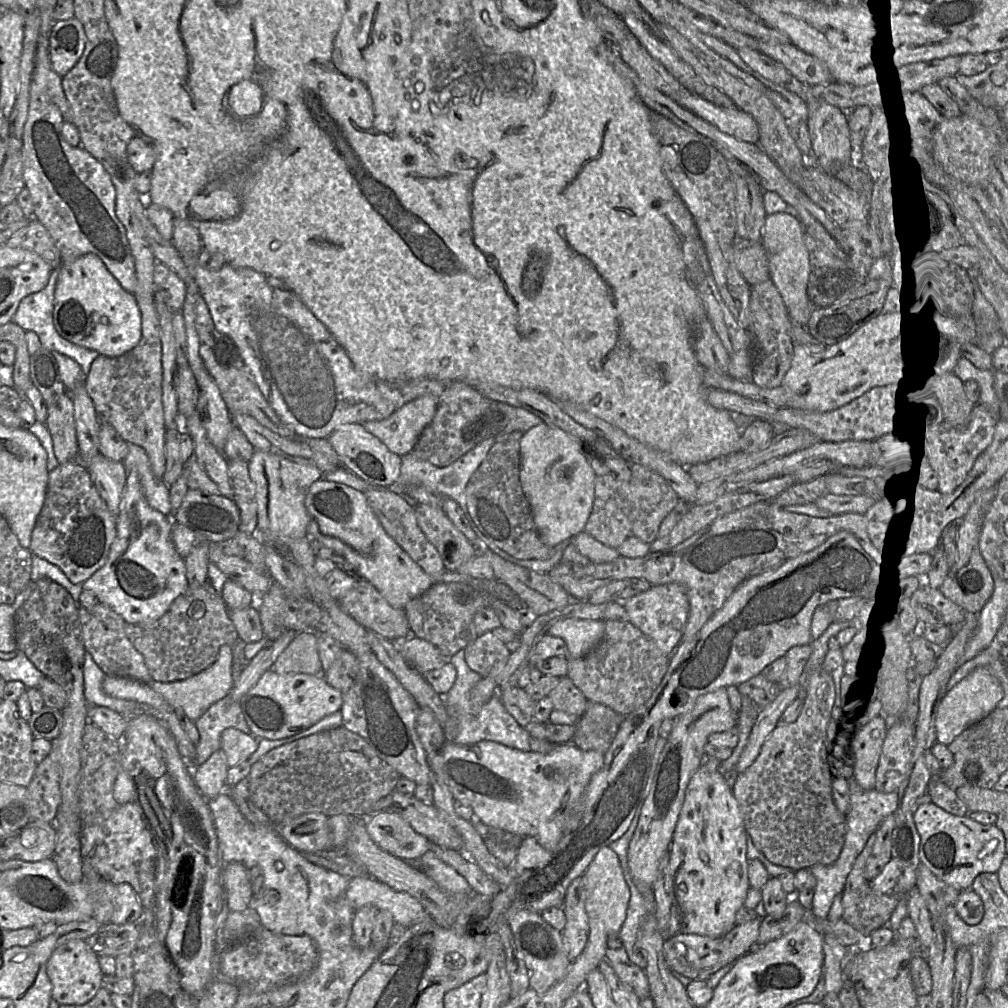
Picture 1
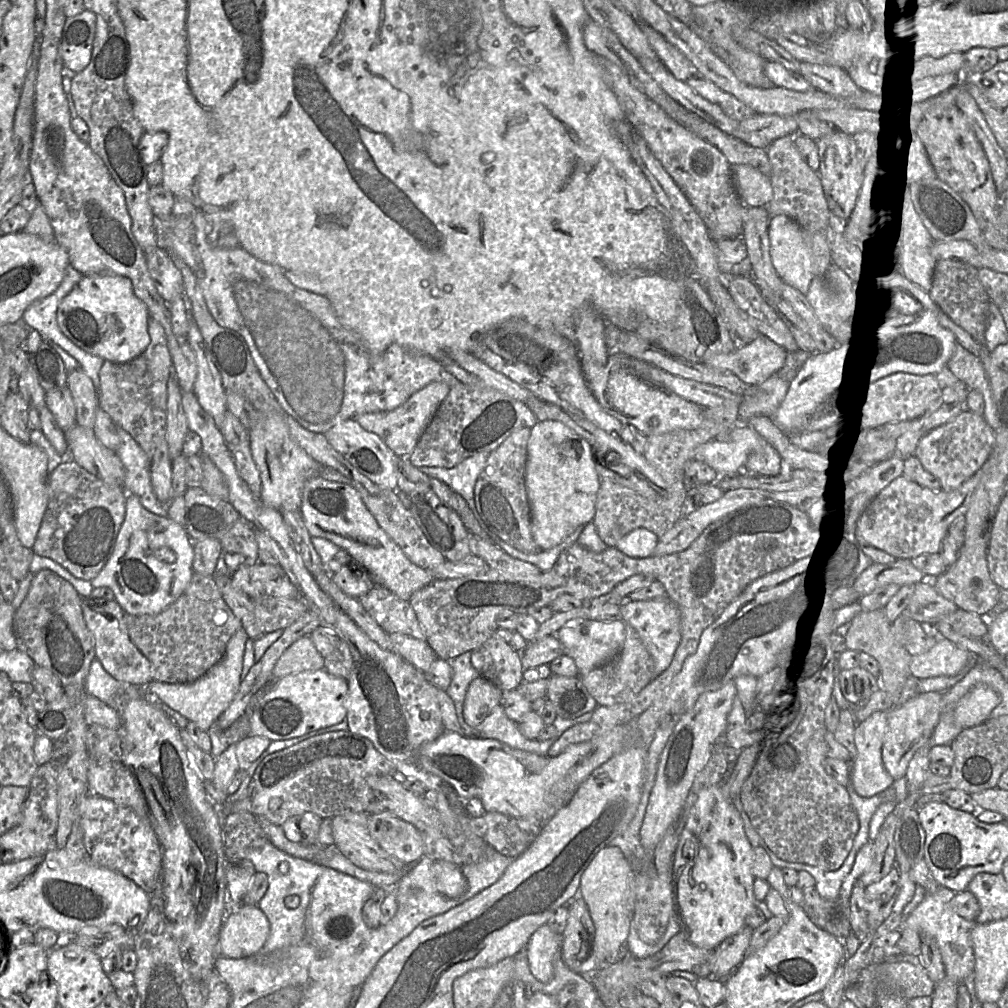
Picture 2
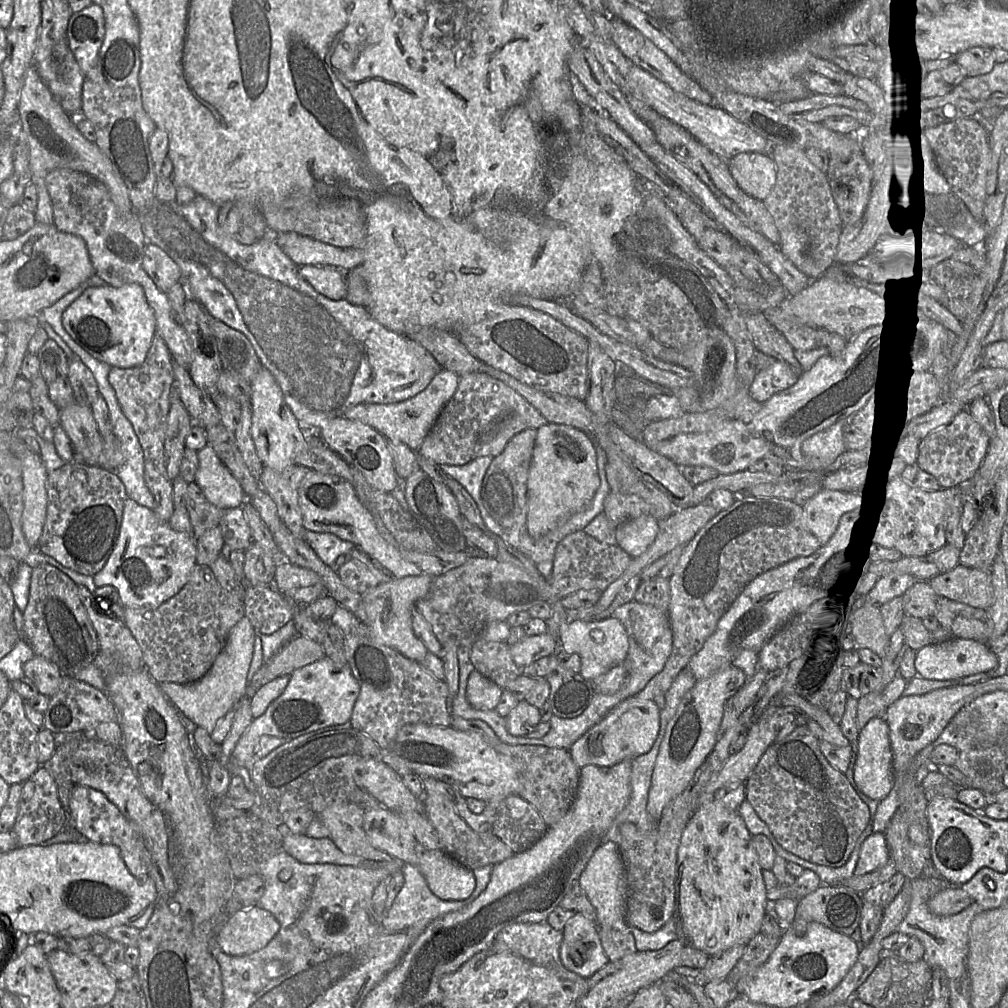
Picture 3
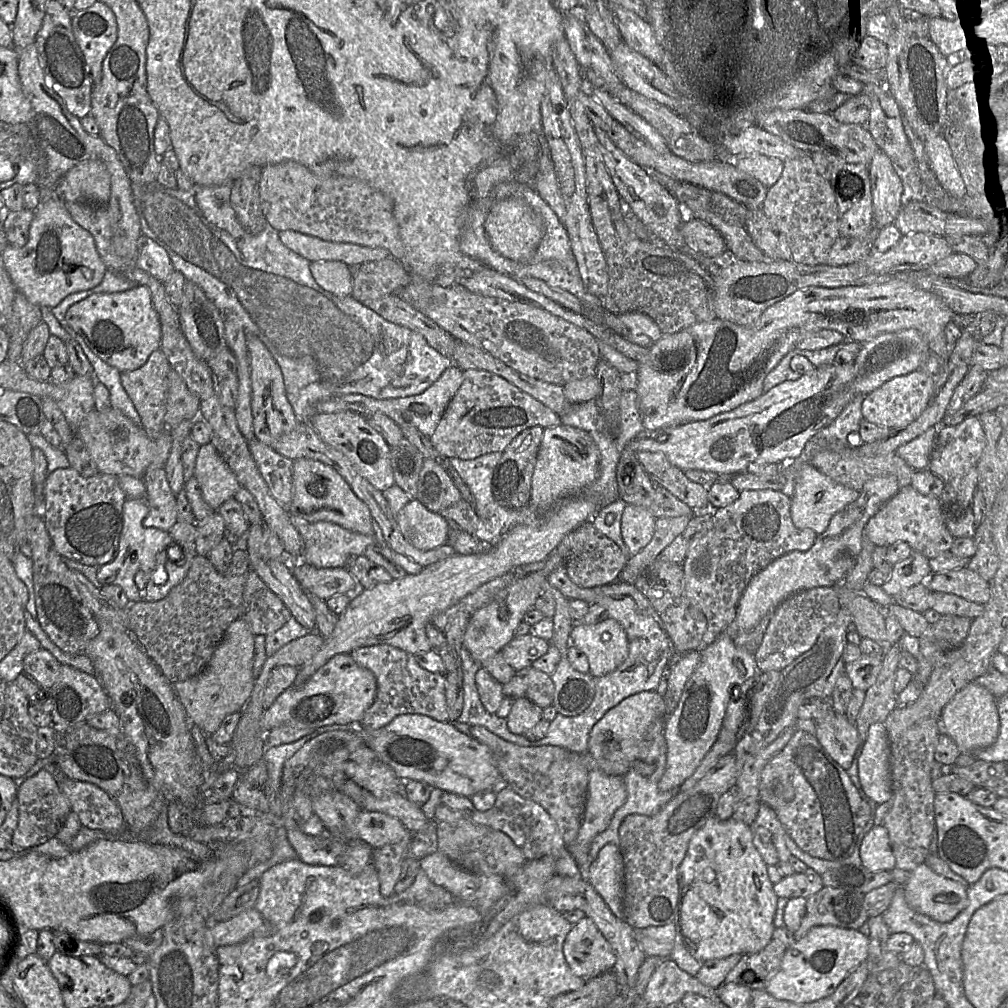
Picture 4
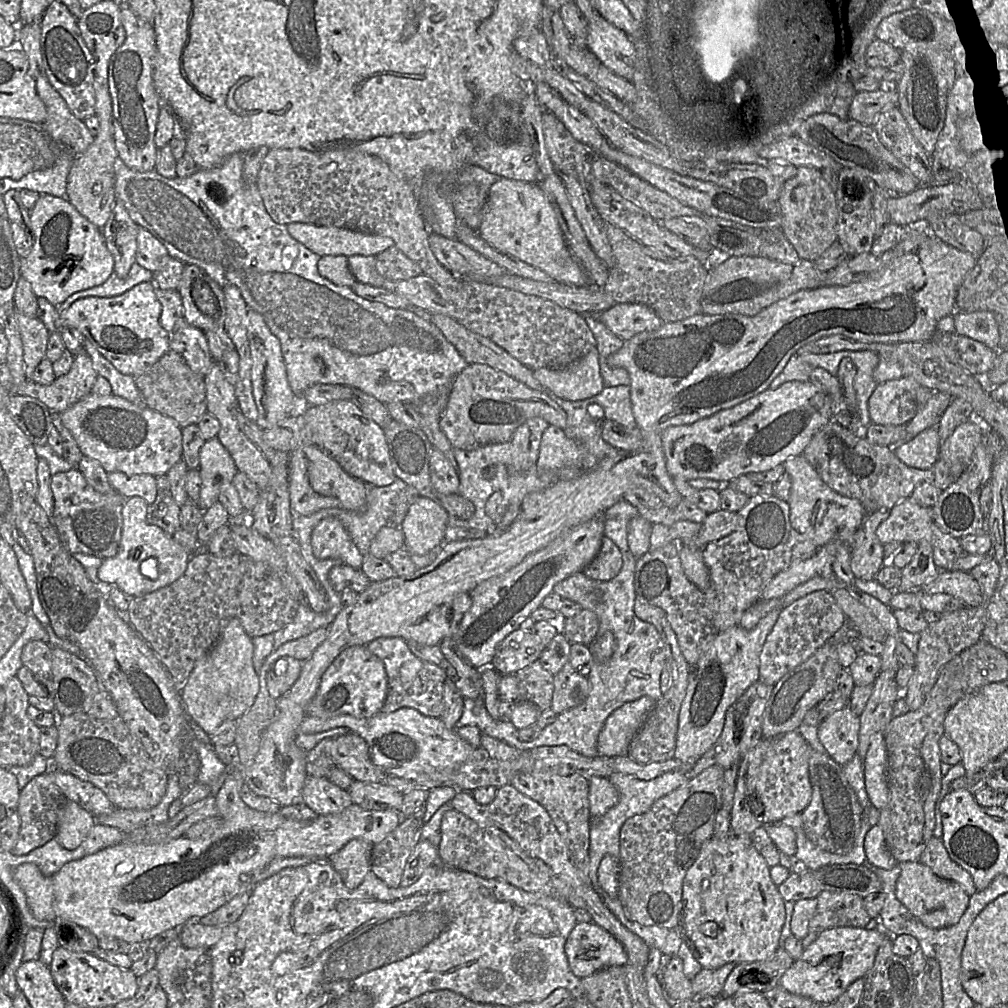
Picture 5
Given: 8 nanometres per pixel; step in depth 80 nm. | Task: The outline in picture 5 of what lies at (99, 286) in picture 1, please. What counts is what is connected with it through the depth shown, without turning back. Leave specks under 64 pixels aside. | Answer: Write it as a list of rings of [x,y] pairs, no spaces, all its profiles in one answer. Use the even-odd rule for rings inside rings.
[[[145,281],[120,295],[78,299],[65,311],[58,312],[58,328],[76,328],[118,371],[137,376],[169,351],[168,334],[160,323],[161,311],[155,284]]]

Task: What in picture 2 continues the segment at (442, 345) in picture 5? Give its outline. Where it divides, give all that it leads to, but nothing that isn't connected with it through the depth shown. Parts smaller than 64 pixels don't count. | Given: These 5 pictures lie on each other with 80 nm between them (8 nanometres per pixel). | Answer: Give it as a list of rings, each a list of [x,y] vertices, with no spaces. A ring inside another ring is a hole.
[[[201,211],[189,216],[153,215],[153,223],[157,246],[179,257],[189,266],[215,321],[241,334],[261,377],[281,409],[304,429],[324,434],[336,424],[360,414],[394,410],[434,381],[445,382],[450,389],[461,384],[433,357],[398,344],[389,346],[382,353],[370,354],[359,336],[340,323],[326,296],[296,287],[286,278],[282,267],[261,261],[240,246],[212,246],[208,242],[212,225]]]

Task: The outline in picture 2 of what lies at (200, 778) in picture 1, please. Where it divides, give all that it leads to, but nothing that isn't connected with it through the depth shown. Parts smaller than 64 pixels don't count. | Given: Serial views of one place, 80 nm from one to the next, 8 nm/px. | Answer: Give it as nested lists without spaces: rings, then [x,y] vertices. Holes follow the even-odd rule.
[[[236,744],[230,745],[215,759],[213,779],[211,784],[205,782],[205,788],[209,798],[224,804],[229,784],[235,773],[241,769],[236,756]]]

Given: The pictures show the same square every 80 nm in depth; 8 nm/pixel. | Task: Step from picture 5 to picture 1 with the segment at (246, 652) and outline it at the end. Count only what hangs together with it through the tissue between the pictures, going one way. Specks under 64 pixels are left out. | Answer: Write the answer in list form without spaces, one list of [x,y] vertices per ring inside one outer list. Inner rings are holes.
[[[224,645],[219,651],[216,661],[204,671],[181,681],[151,682],[150,687],[159,693],[174,709],[182,710],[193,721],[202,717],[217,701],[227,696],[233,686],[232,677],[233,647]]]

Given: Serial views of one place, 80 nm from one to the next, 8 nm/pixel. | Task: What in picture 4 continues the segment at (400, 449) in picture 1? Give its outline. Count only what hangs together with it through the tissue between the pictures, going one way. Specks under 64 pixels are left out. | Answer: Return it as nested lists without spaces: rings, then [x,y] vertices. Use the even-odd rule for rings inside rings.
[[[457,365],[448,367],[442,375],[424,392],[398,399],[375,399],[362,394],[345,394],[324,400],[317,404],[316,412],[334,413],[354,411],[369,416],[373,413],[382,413],[391,418],[397,425],[413,426],[422,435],[430,437],[436,430],[448,404],[454,397],[463,381],[463,370]]]

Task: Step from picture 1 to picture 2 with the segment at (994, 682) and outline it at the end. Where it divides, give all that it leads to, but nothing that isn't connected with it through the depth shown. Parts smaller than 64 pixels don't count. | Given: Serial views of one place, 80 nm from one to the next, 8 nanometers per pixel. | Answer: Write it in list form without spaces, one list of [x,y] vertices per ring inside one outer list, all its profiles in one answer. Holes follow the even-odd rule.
[[[976,685],[957,704],[954,710],[956,725],[962,730],[985,722],[1001,702],[1000,695],[987,685]]]

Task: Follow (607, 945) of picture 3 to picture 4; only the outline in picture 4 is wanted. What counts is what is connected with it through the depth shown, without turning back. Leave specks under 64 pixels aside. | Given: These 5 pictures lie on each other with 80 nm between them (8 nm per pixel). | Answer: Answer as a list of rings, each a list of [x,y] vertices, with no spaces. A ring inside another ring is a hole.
[[[606,844],[586,871],[586,880],[616,917],[623,911],[623,859],[619,846]]]

